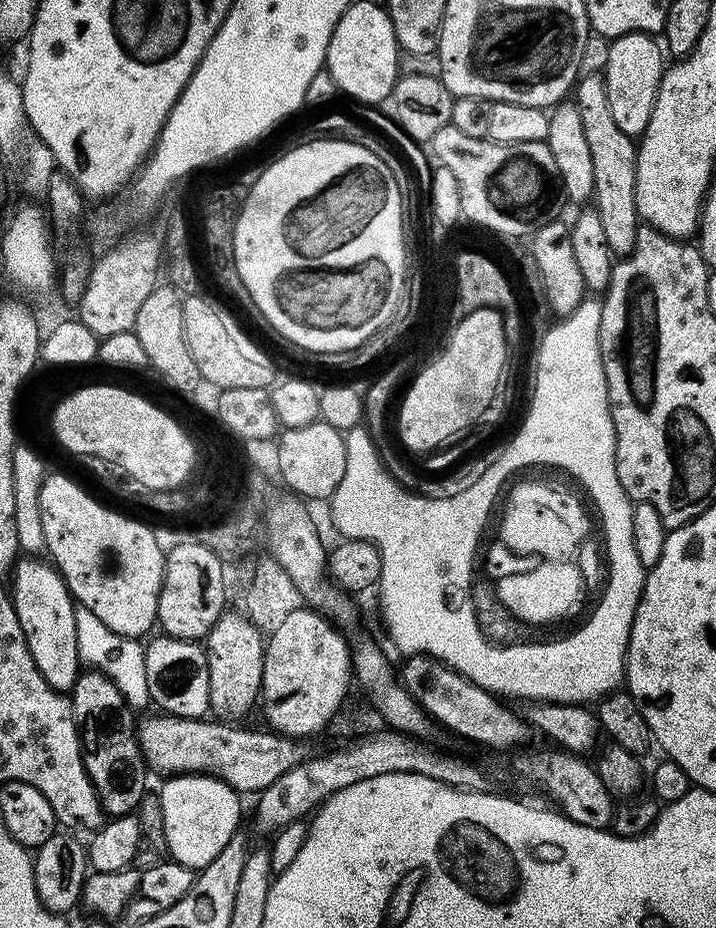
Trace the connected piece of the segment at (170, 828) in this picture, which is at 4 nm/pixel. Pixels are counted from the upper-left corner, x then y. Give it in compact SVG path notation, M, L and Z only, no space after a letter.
M181 774L165 779L165 784L158 788L162 814L165 816L165 840L168 843L167 855L177 864L184 864L193 870L206 867L230 842L230 838L241 827L240 800L241 797L226 782L214 776L197 776Z

